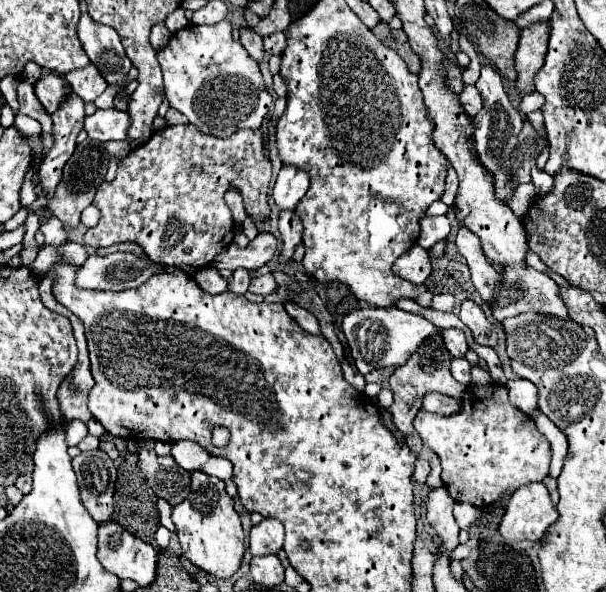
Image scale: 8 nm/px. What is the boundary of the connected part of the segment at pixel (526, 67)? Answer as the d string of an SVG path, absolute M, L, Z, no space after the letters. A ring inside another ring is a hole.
M548 22L528 26L520 32L520 44L514 54L514 70L518 72L516 94L520 98L534 92L534 74L544 64L548 32Z

